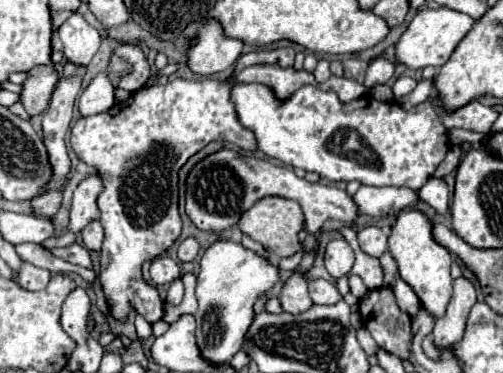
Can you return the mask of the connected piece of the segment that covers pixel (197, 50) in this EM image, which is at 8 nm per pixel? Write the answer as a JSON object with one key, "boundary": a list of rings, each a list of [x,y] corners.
{"boundary":[[[217,19],[205,23],[193,39],[195,43],[187,49],[187,67],[203,77],[235,65],[245,45],[241,39],[229,39],[225,31],[221,31],[221,23],[217,23]]]}

